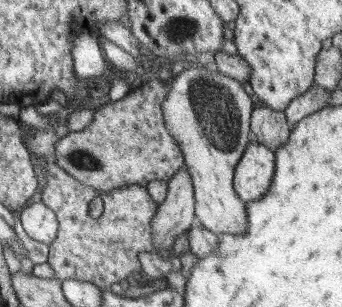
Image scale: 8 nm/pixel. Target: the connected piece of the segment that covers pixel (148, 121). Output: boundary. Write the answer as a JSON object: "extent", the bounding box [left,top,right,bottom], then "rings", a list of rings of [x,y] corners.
{"extent":[56,81,185,191],"rings":[[[149,81],[115,96],[100,107],[92,122],[83,130],[70,132],[56,145],[58,164],[80,182],[97,191],[145,186],[150,182],[168,181],[185,165],[183,148],[167,127],[162,109],[170,85]]]}

